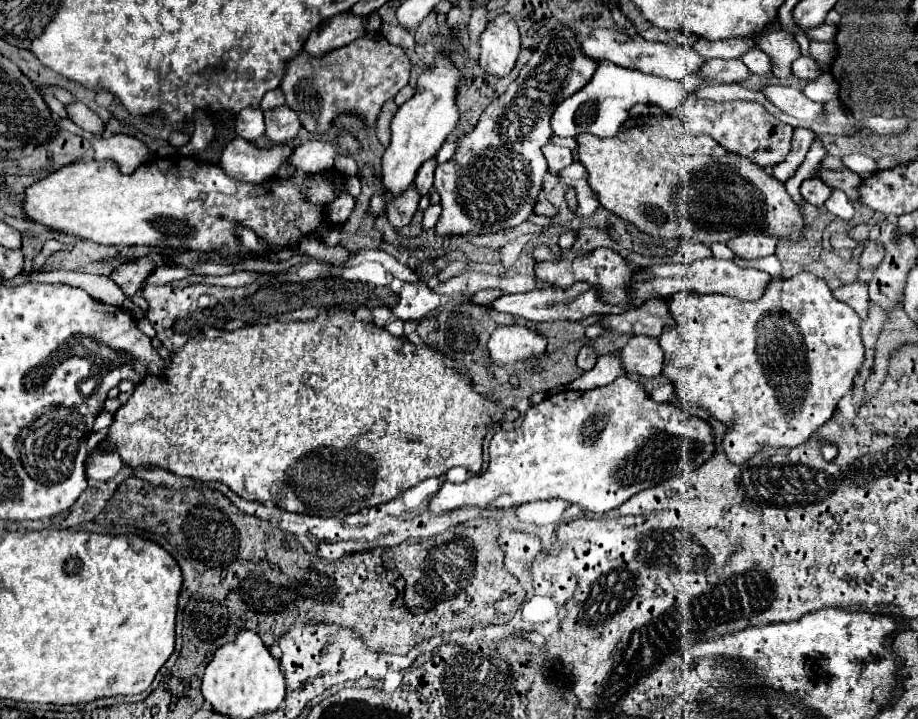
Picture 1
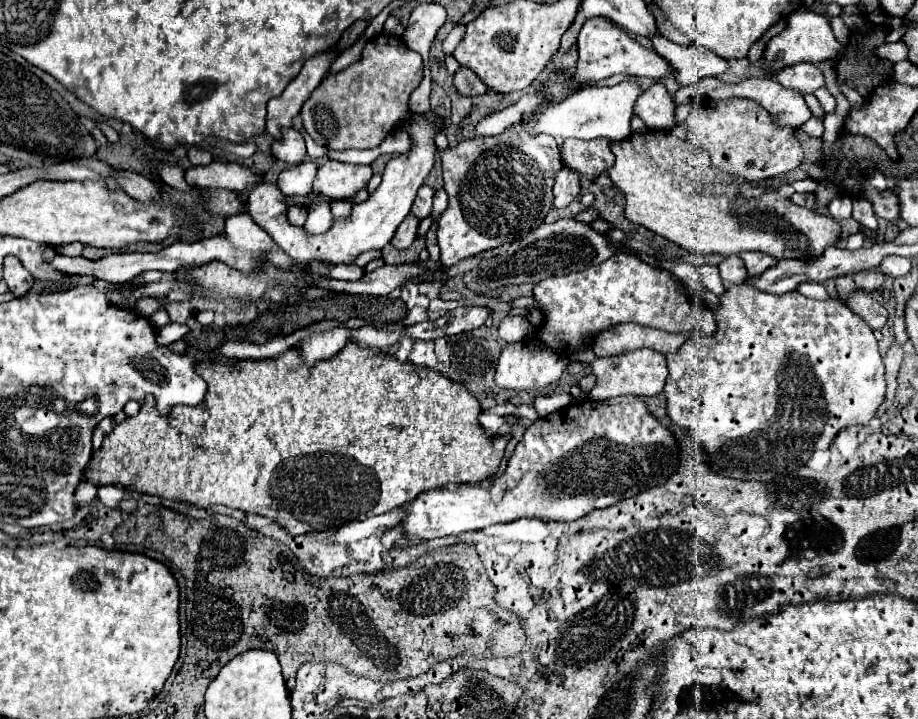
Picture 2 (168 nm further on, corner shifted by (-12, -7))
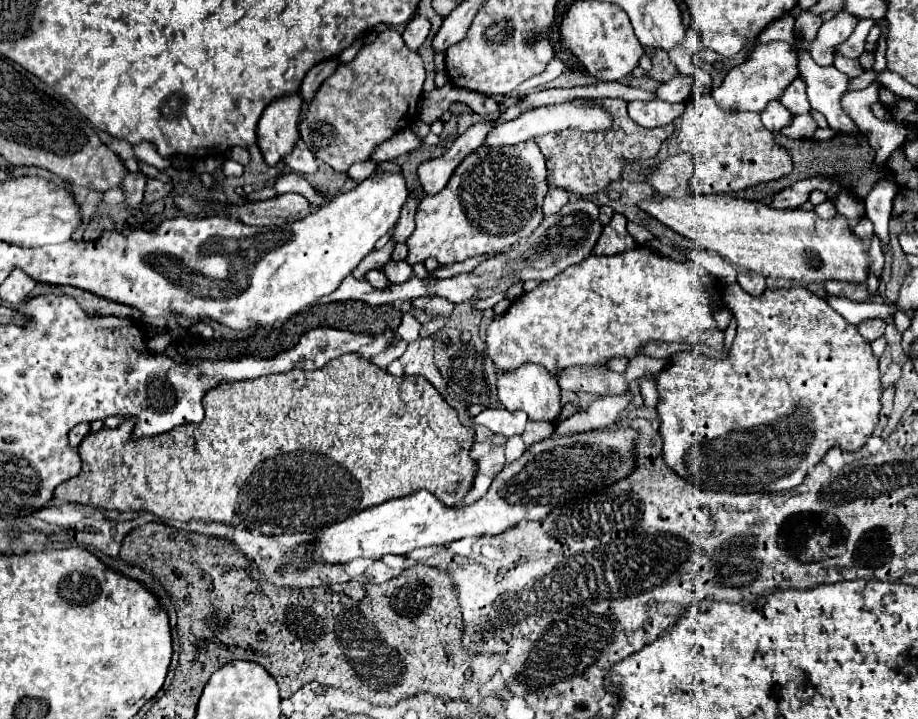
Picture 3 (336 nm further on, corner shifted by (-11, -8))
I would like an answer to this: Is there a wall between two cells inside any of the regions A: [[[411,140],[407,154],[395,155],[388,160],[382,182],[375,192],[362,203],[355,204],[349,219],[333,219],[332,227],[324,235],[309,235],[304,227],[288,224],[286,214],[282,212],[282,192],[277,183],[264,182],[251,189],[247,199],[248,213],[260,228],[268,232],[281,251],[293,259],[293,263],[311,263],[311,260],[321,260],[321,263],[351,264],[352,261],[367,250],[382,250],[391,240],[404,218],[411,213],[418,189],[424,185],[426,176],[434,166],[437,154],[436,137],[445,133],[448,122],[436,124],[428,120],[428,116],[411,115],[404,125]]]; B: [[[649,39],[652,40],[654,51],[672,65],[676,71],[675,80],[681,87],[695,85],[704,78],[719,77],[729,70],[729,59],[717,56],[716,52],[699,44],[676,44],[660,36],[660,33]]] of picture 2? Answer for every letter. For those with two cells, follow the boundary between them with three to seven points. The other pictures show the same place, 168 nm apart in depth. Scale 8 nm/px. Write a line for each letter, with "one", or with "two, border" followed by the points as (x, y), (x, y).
A: one
B: one

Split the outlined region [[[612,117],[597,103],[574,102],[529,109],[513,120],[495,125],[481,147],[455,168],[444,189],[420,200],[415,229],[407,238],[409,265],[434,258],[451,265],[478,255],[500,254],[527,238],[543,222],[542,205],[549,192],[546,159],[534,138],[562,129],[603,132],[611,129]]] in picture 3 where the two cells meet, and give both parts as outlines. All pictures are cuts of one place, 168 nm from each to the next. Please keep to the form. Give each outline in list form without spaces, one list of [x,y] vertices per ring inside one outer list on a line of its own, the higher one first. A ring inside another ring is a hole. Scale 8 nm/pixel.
[[[574,102],[544,105],[539,108],[529,109],[513,120],[495,125],[491,132],[487,133],[484,144],[486,147],[506,147],[517,145],[521,142],[534,140],[535,137],[547,133],[555,133],[562,129],[575,129],[580,132],[603,132],[611,129],[612,117],[601,105],[597,103],[576,104]]]
[[[534,140],[506,147],[486,147],[485,144],[469,154],[455,168],[444,189],[435,195],[426,195],[420,200],[415,214],[415,229],[407,238],[409,265],[434,258],[442,265],[451,265],[478,255],[500,254],[527,238],[543,222],[542,205],[549,192],[546,159]]]

